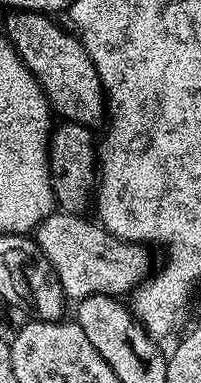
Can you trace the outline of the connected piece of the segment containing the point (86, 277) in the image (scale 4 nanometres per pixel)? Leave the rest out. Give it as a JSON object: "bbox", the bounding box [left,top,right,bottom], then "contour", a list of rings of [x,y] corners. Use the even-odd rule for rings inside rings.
{"bbox":[32,210,151,302],"contour":[[[55,210],[34,229],[32,238],[38,249],[52,262],[52,270],[67,301],[77,302],[89,296],[117,296],[133,293],[151,275],[151,249],[144,244],[118,240],[93,219],[73,212]]]}

